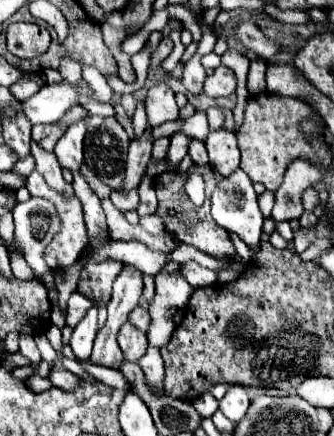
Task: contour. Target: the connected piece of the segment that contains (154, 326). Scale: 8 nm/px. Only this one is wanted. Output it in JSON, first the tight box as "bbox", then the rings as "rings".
{"bbox":[146,271,194,347],"rings":[[[180,271],[158,273],[154,277],[154,283],[156,291],[148,307],[152,321],[146,335],[148,335],[148,345],[164,347],[174,331],[174,317],[186,309],[194,289],[182,277]]]}

